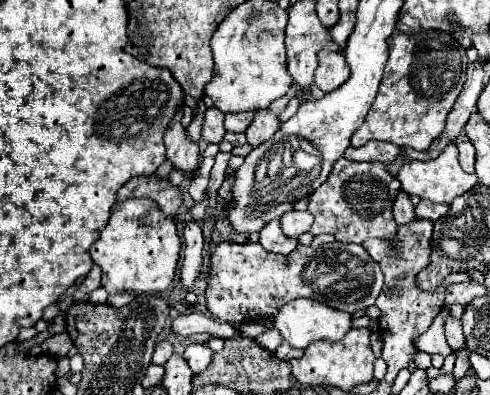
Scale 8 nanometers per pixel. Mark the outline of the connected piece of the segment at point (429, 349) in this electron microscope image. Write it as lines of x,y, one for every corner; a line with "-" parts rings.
443,307
443,311
433,319
433,323
431,323
431,327
423,333
423,335
419,335
417,337
417,341
415,341
415,345
417,345
417,349
419,351
425,351
425,353
429,353
429,355
435,355
435,353
439,353
439,355
443,355
443,357
447,357
453,349
447,345
447,341
445,341
445,319
449,317
449,309
447,307

